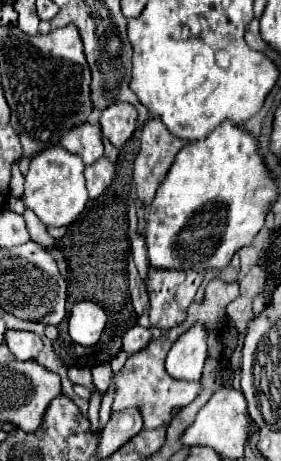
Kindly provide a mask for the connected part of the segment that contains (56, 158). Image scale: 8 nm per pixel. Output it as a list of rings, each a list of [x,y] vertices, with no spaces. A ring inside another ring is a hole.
[[[62,146],[48,148],[30,160],[30,170],[24,184],[24,204],[42,220],[44,226],[68,226],[82,214],[88,202],[84,168],[86,164],[80,160],[80,156]]]

